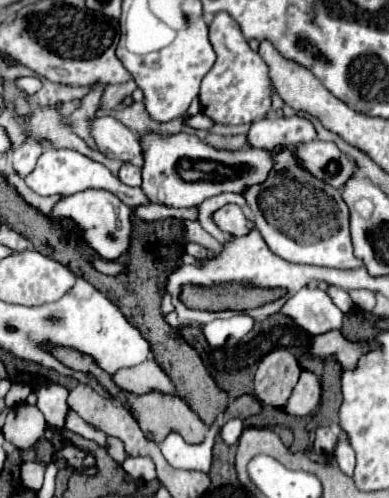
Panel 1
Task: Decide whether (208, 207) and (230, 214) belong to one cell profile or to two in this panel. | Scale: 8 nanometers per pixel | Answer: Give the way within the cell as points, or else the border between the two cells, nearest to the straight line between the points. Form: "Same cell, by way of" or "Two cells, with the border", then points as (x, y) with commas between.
Two cells, with the border (221, 231), (211, 219), (211, 215), (217, 209), (228, 204), (237, 204), (245, 210)

